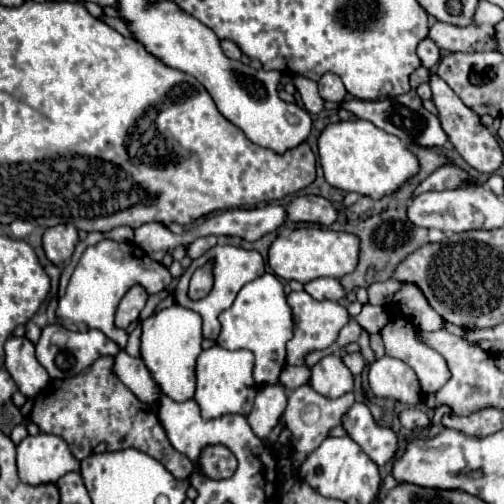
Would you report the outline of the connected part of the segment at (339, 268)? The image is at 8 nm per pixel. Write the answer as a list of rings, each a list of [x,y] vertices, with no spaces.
[[[298,228],[290,236],[278,236],[268,250],[268,264],[278,278],[298,280],[302,284],[316,278],[342,278],[358,264],[358,236],[324,228]]]

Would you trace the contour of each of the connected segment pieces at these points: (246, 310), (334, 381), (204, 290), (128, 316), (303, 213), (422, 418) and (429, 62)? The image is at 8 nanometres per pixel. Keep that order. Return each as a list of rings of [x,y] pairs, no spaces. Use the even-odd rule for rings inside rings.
[[[264,274],[248,282],[236,296],[234,304],[220,314],[222,332],[218,346],[226,350],[250,350],[256,356],[254,380],[258,386],[276,384],[282,368],[286,366],[286,342],[292,338],[292,310],[286,302],[284,288],[274,274]]]
[[[324,356],[310,370],[310,386],[328,398],[338,398],[352,390],[352,374],[338,356]]]
[[[206,264],[204,268],[198,268],[190,280],[190,290],[188,296],[192,300],[200,300],[208,294],[208,290],[212,288],[212,272],[210,272],[210,264]]]
[[[132,286],[116,310],[116,326],[126,330],[132,322],[136,322],[146,300],[148,300],[148,292],[142,286]]]
[[[298,196],[288,206],[288,218],[292,222],[312,222],[330,226],[338,218],[336,206],[322,196]]]
[[[408,408],[398,414],[400,424],[408,430],[412,428],[430,428],[430,416],[422,408]]]
[[[426,38],[426,40],[422,40],[418,44],[418,56],[422,60],[422,66],[426,66],[430,70],[434,70],[438,66],[438,62],[440,62],[440,50],[430,38]]]

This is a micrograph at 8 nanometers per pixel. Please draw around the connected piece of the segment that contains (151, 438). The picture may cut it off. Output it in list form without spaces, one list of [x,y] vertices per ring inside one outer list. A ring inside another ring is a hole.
[[[102,356],[78,376],[66,380],[50,380],[50,384],[34,398],[30,420],[40,428],[40,432],[62,436],[78,460],[90,456],[96,444],[106,442],[108,450],[136,448],[156,458],[172,476],[176,476],[176,480],[188,478],[192,472],[192,462],[174,450],[168,442],[166,432],[158,420],[158,406],[140,402],[112,374],[112,364],[112,356]]]

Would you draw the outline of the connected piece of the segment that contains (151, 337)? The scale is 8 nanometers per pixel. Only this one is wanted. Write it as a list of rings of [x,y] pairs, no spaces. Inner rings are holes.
[[[178,304],[158,310],[146,320],[140,320],[140,354],[160,390],[176,402],[192,400],[196,390],[196,358],[202,352],[202,320],[196,312]]]

